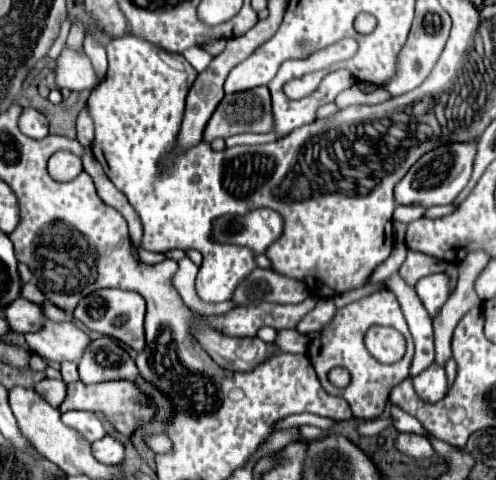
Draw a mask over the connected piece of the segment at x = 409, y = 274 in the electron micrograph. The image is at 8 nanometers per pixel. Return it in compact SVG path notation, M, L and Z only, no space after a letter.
M408 251L408 257L402 263L402 267L398 269L398 273L406 281L406 285L414 287L418 279L422 279L426 275L432 275L432 273L442 273L446 267L448 267L448 263L444 263L444 261L432 259L432 257L422 255L422 253Z

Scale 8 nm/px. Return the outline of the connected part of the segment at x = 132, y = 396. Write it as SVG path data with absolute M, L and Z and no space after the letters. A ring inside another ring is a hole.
M74 381L68 385L66 399L60 405L62 413L72 411L72 409L102 413L112 423L112 427L126 437L132 437L134 433L138 433L156 413L154 405L146 403L146 395L136 387L134 381L102 381L96 385L86 385L82 381Z

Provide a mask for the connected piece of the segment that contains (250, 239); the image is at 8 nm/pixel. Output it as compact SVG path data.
M254 209L246 215L222 215L212 221L212 239L264 253L282 235L282 217L272 209Z

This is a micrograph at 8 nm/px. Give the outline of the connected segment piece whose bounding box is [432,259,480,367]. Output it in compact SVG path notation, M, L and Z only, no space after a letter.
M464 259L458 269L464 269L464 277L458 283L456 291L450 295L446 305L442 305L440 313L434 317L434 339L436 339L436 361L440 367L446 365L446 361L452 357L450 341L452 333L458 325L458 321L474 307L480 305L478 295L474 293L474 279L478 273L468 273L468 259Z

